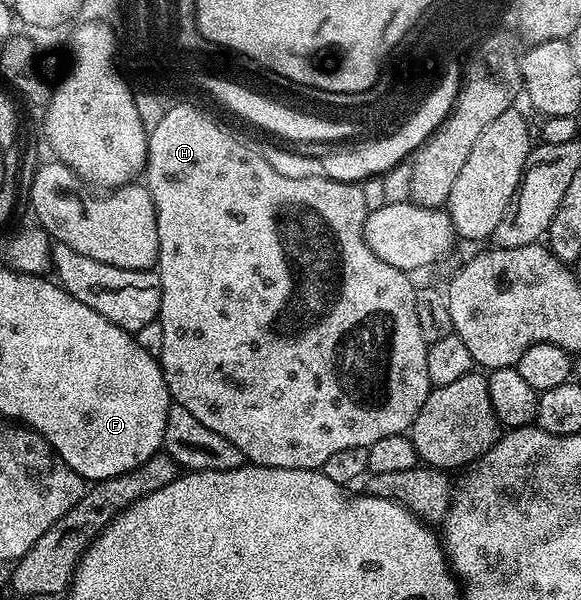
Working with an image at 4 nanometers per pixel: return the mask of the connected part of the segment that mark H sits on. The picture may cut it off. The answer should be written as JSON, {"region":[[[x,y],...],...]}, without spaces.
{"region":[[[173,103],[174,111],[168,112],[164,117],[163,124],[159,128],[150,128],[148,132],[148,163],[146,165],[146,187],[156,211],[156,225],[158,226],[158,258],[156,259],[155,271],[160,277],[160,315],[158,321],[162,326],[162,348],[158,355],[160,369],[164,375],[164,381],[168,387],[169,397],[175,403],[186,406],[202,426],[210,426],[210,430],[218,430],[222,438],[230,438],[238,450],[242,450],[245,461],[249,464],[261,464],[263,468],[285,468],[286,470],[317,470],[323,469],[326,458],[338,454],[338,450],[350,450],[351,448],[369,448],[378,438],[390,438],[390,434],[405,435],[411,429],[414,418],[418,418],[418,410],[422,410],[422,402],[426,402],[433,385],[427,376],[427,356],[429,343],[422,338],[422,329],[418,326],[418,313],[414,310],[414,298],[416,297],[417,285],[412,284],[413,277],[409,273],[390,266],[390,262],[382,262],[378,258],[364,237],[364,223],[369,211],[366,206],[366,198],[362,198],[360,184],[347,184],[330,180],[323,174],[316,176],[287,176],[284,172],[272,168],[268,160],[263,160],[256,152],[251,152],[240,140],[235,140],[222,125],[216,120],[211,120],[200,108],[192,104]]]}

